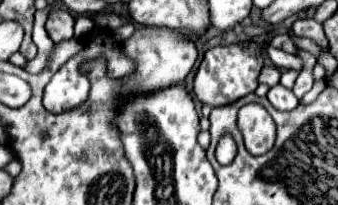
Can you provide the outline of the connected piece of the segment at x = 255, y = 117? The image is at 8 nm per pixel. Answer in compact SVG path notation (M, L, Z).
M244 105L238 111L238 129L242 131L244 145L252 155L262 155L274 145L274 121L262 105Z

